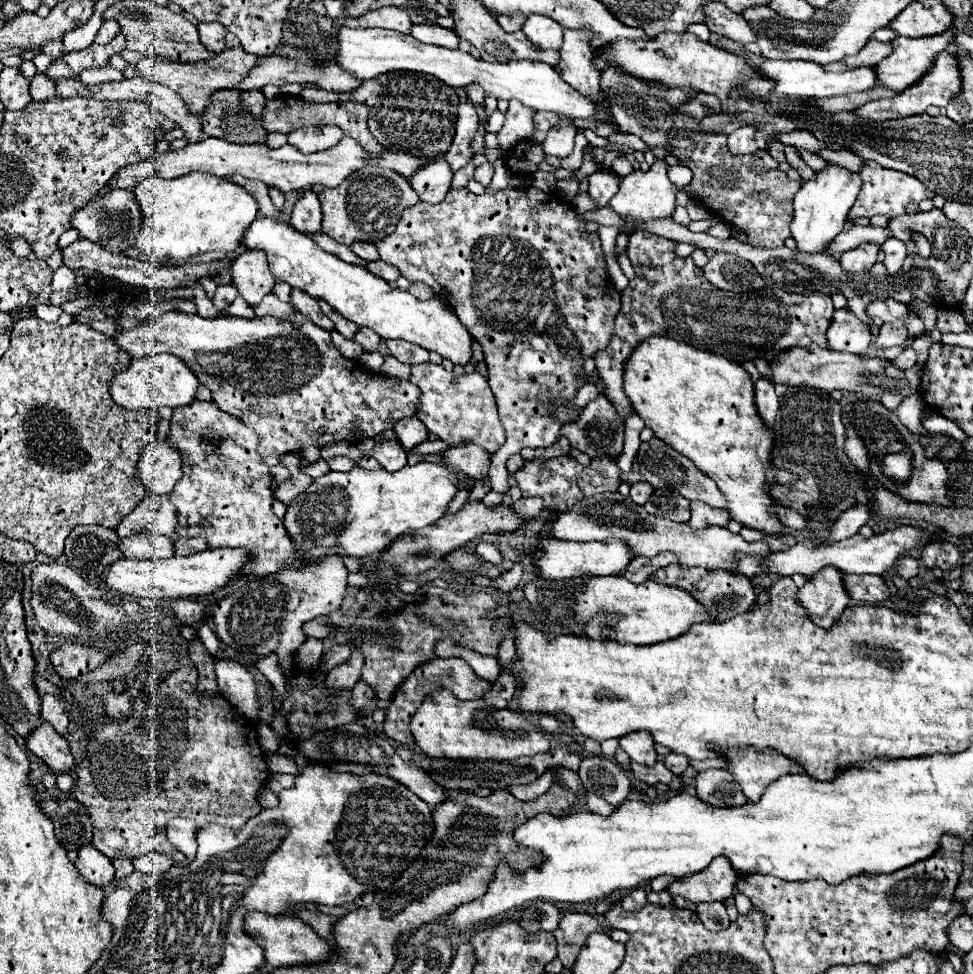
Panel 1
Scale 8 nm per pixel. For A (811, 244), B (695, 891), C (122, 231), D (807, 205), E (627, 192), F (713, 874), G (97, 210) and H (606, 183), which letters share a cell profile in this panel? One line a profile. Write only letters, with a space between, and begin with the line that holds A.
A D
B F
C G
E
H

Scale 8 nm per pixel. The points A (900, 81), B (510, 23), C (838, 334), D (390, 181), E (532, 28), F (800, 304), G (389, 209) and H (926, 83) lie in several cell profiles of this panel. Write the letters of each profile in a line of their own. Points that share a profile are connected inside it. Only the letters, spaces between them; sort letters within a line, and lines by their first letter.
A
B
C
D G
E
F
H

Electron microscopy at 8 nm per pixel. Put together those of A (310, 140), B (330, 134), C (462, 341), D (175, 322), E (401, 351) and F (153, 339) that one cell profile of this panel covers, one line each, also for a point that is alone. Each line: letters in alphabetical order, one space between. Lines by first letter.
A B
C
D F
E

